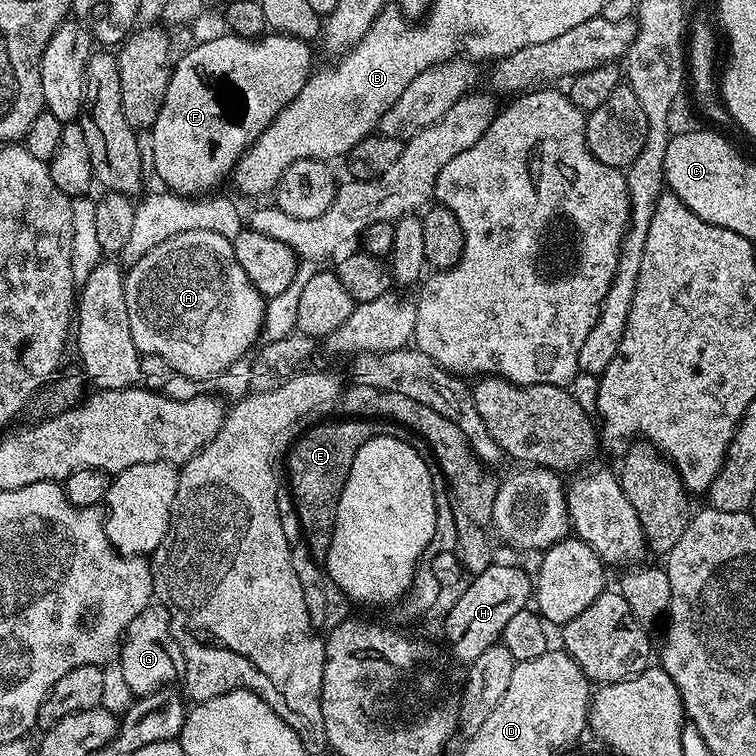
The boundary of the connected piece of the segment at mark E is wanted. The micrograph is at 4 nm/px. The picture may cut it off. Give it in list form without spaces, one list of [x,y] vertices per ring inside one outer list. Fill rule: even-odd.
[[[365,417],[343,419],[312,427],[291,448],[288,454],[289,495],[296,513],[300,510],[300,500],[304,500],[304,496],[324,496],[324,500],[320,500],[320,508],[308,508],[308,512],[320,512],[320,520],[336,520],[337,502],[340,501],[354,455],[371,437],[378,434],[376,428],[366,430],[369,421]]]

